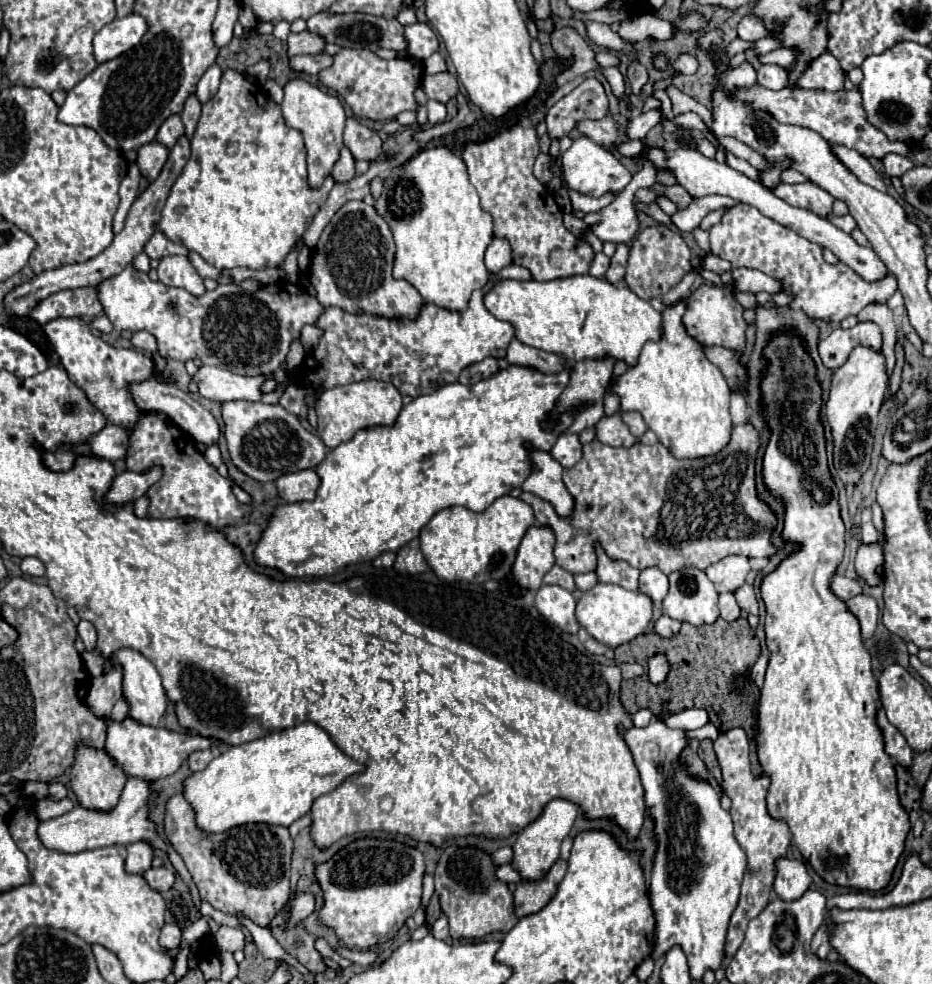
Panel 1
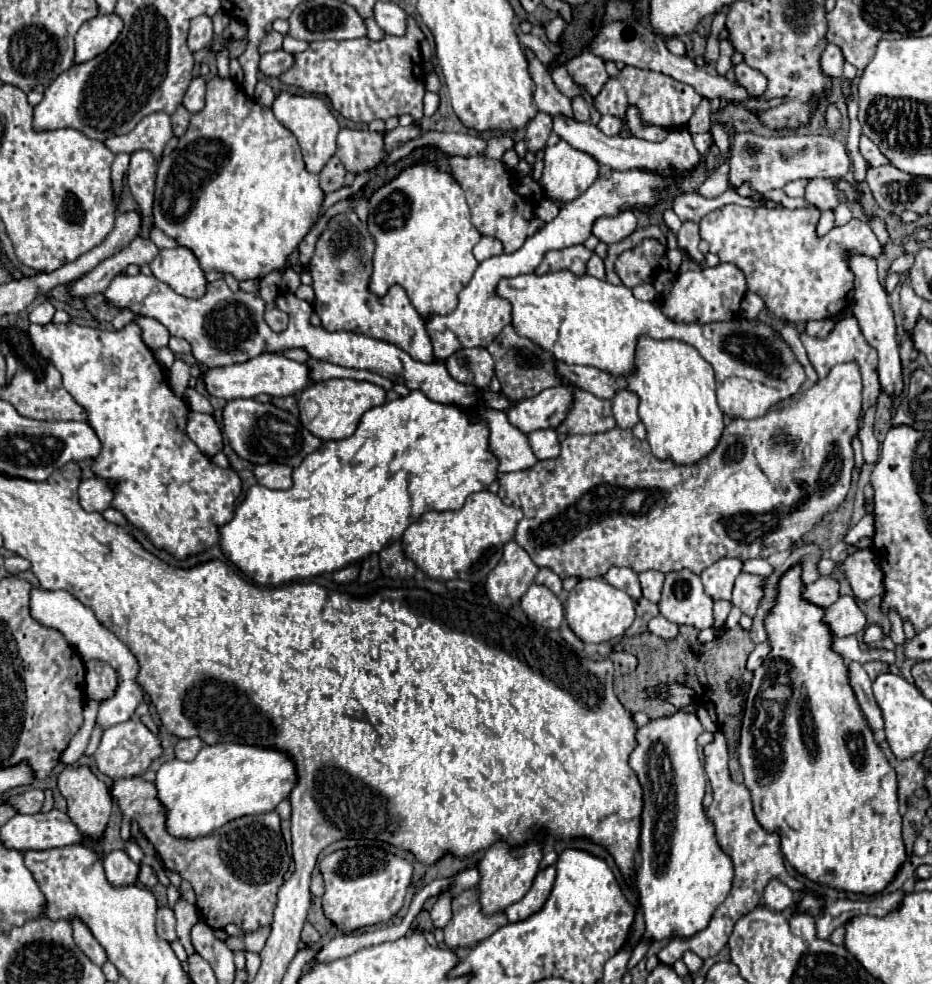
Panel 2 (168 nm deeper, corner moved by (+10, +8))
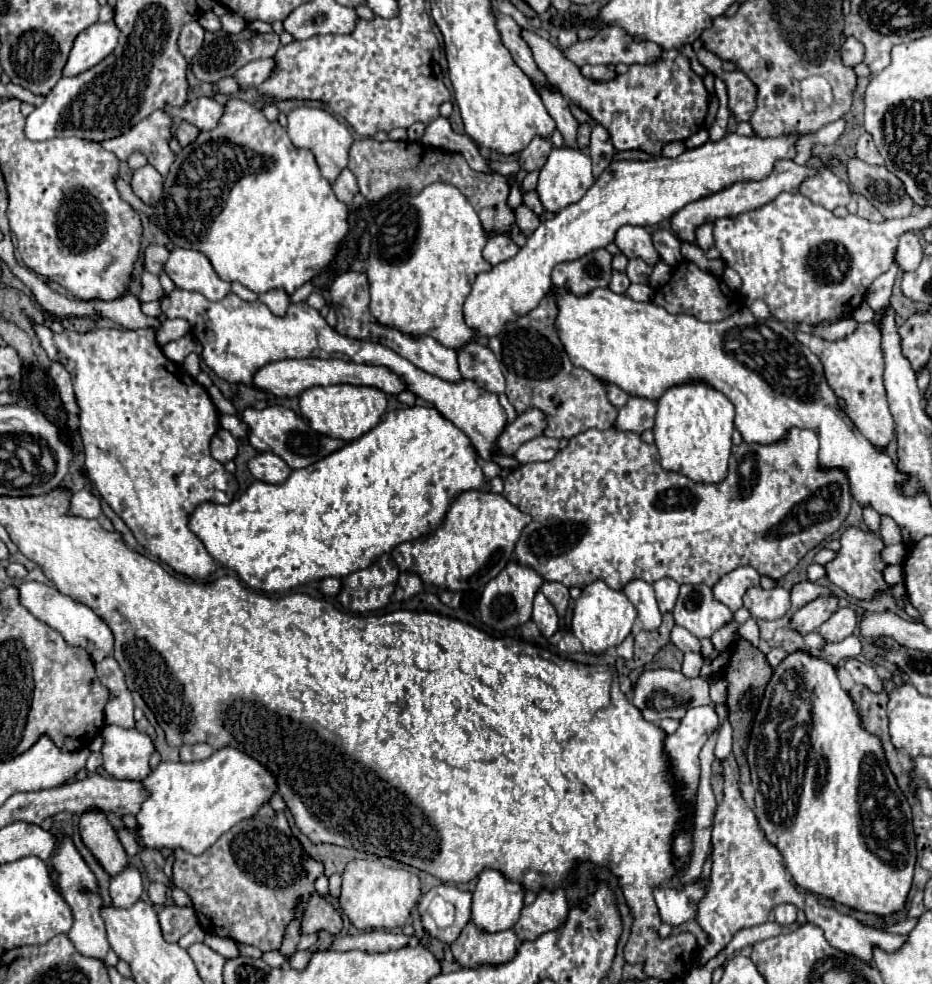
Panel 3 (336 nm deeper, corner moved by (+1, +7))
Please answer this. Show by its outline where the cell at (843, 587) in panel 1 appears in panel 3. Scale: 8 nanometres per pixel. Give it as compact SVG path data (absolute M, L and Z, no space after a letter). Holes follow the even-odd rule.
M829 595L829 597L817 597L811 603L807 603L805 607L801 607L793 617L791 617L791 629L807 635L811 631L817 631L821 623L825 623L835 611L837 611L837 597Z

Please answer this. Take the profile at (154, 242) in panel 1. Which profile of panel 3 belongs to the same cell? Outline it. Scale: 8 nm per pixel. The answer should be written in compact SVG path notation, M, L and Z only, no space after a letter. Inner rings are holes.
M145 165L133 173L131 189L141 201L155 205L163 193L163 175L153 165Z

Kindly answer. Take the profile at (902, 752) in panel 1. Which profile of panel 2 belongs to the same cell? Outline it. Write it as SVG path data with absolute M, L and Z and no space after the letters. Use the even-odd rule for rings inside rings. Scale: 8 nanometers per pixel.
M850 662L848 664L848 678L850 678L850 686L870 722L872 728L876 730L882 730L884 728L884 722L882 722L882 714L880 714L880 708L874 700L874 694L872 694L872 680L868 678L868 674L864 672L862 664L858 662Z

